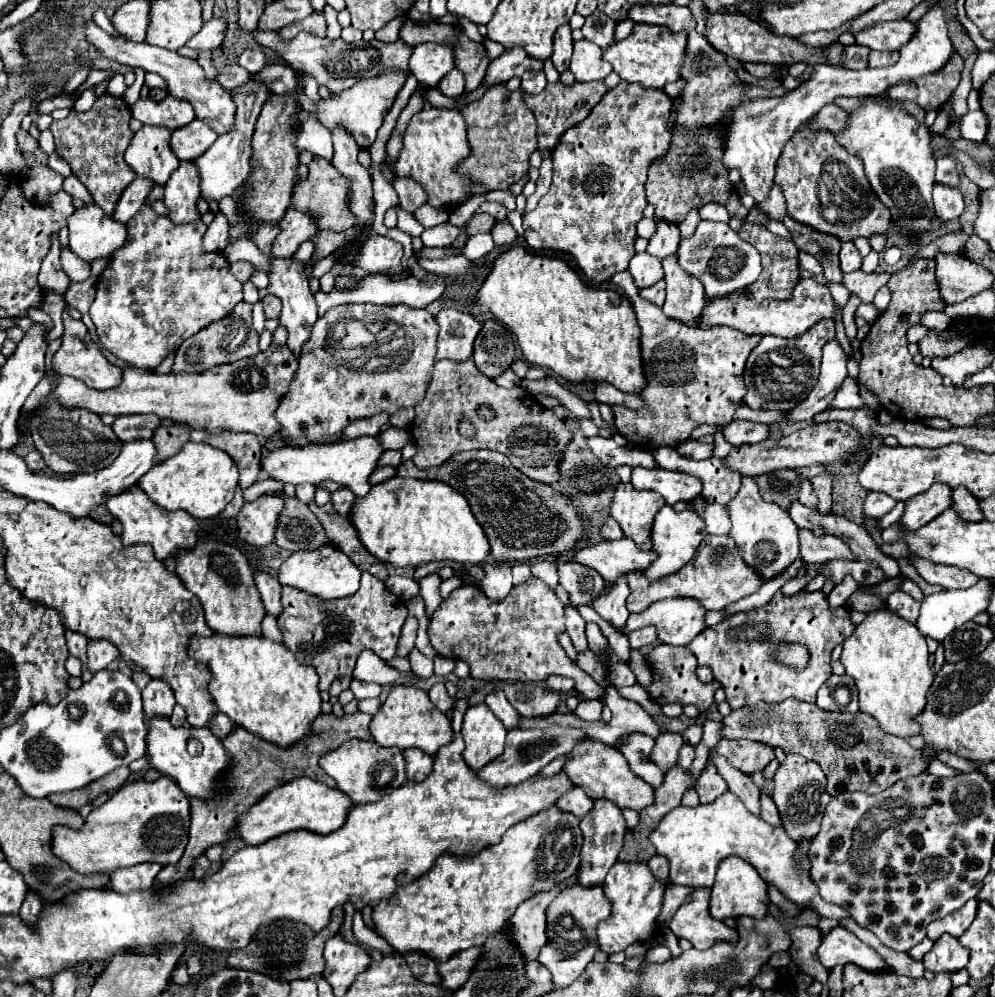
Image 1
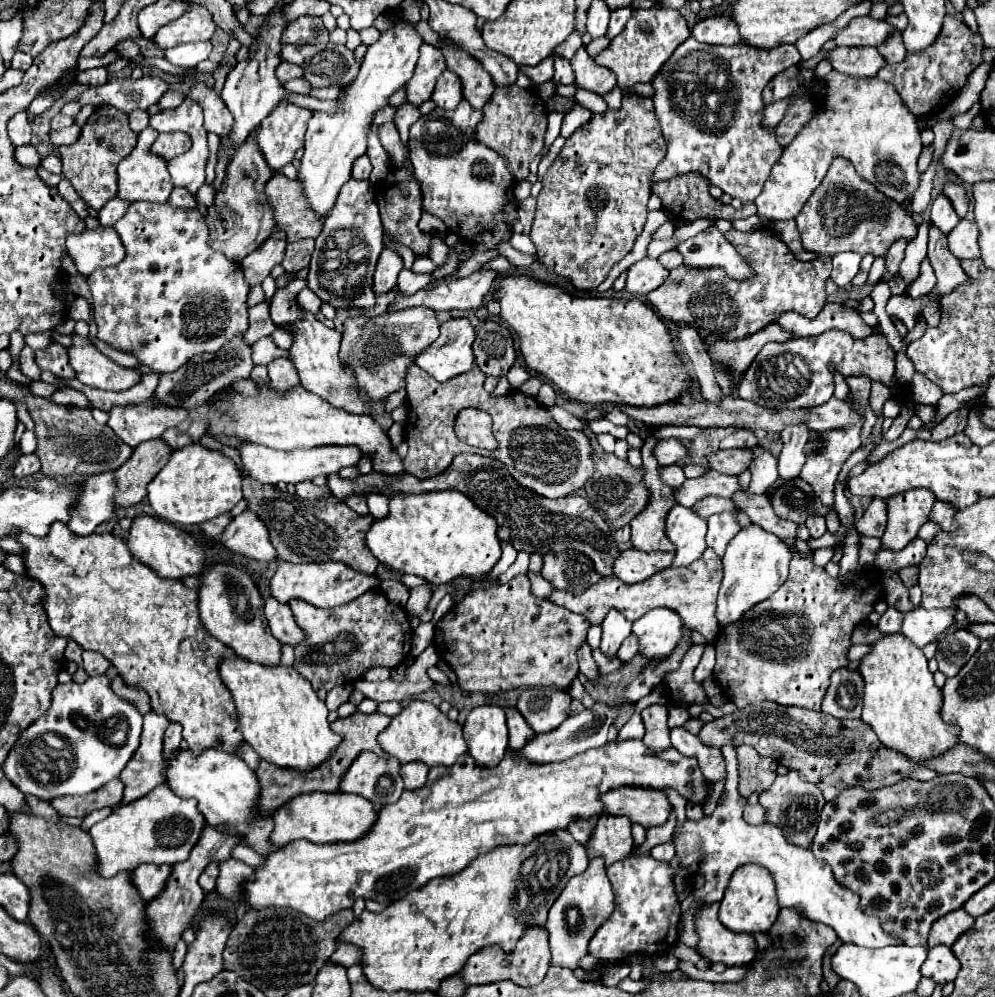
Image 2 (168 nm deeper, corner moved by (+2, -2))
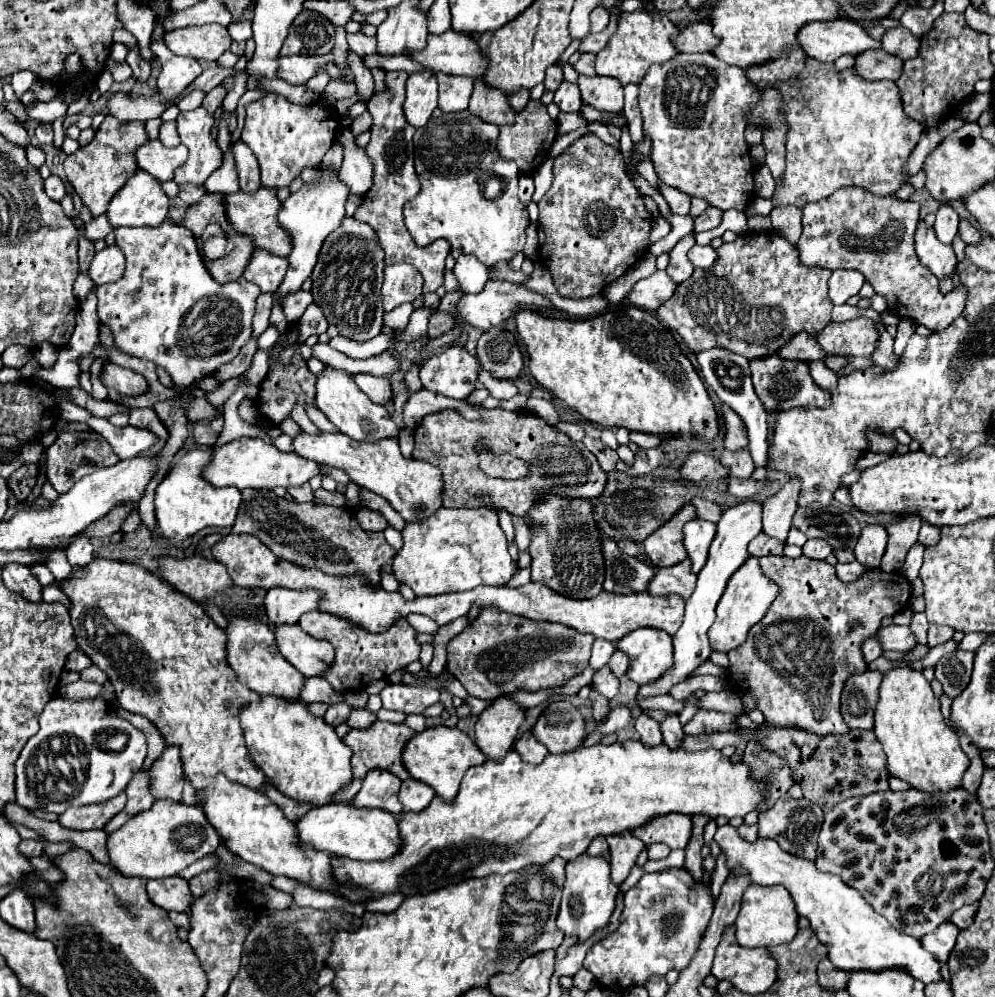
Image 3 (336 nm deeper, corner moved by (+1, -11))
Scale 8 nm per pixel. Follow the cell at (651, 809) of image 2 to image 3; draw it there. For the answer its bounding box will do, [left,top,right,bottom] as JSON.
[631,815,691,849]

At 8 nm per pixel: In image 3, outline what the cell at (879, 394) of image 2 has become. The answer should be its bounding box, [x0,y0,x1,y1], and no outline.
[915,223,957,279]

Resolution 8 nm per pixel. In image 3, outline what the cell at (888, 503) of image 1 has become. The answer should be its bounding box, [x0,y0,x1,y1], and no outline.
[855,525,887,569]

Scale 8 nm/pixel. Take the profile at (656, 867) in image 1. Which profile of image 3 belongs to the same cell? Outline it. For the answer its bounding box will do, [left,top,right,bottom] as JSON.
[647,843,671,861]

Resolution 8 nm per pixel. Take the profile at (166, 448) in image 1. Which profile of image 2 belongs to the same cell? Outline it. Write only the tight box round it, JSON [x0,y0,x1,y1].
[114,440,172,508]

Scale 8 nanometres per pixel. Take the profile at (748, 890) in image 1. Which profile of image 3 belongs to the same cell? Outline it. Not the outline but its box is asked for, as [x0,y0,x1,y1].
[735,885,797,947]

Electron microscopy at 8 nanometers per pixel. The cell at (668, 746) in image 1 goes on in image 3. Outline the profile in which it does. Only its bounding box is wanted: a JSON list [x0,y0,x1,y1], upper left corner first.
[635,715,663,745]

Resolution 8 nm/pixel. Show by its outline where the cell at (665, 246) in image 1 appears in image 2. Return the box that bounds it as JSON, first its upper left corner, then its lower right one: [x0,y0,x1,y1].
[658,250,684,270]

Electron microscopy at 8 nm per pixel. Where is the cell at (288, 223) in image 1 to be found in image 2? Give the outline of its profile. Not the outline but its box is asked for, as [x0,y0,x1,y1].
[242,230,286,286]

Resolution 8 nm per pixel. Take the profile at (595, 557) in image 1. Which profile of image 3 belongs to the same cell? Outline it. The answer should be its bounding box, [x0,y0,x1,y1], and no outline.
[647,559,697,599]

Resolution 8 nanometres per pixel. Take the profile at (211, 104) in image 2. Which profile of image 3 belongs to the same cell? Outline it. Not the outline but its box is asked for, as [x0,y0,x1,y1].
[231,139,261,193]

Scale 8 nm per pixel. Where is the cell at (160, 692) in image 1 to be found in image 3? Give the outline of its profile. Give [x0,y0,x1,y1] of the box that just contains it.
[105,769,155,833]

